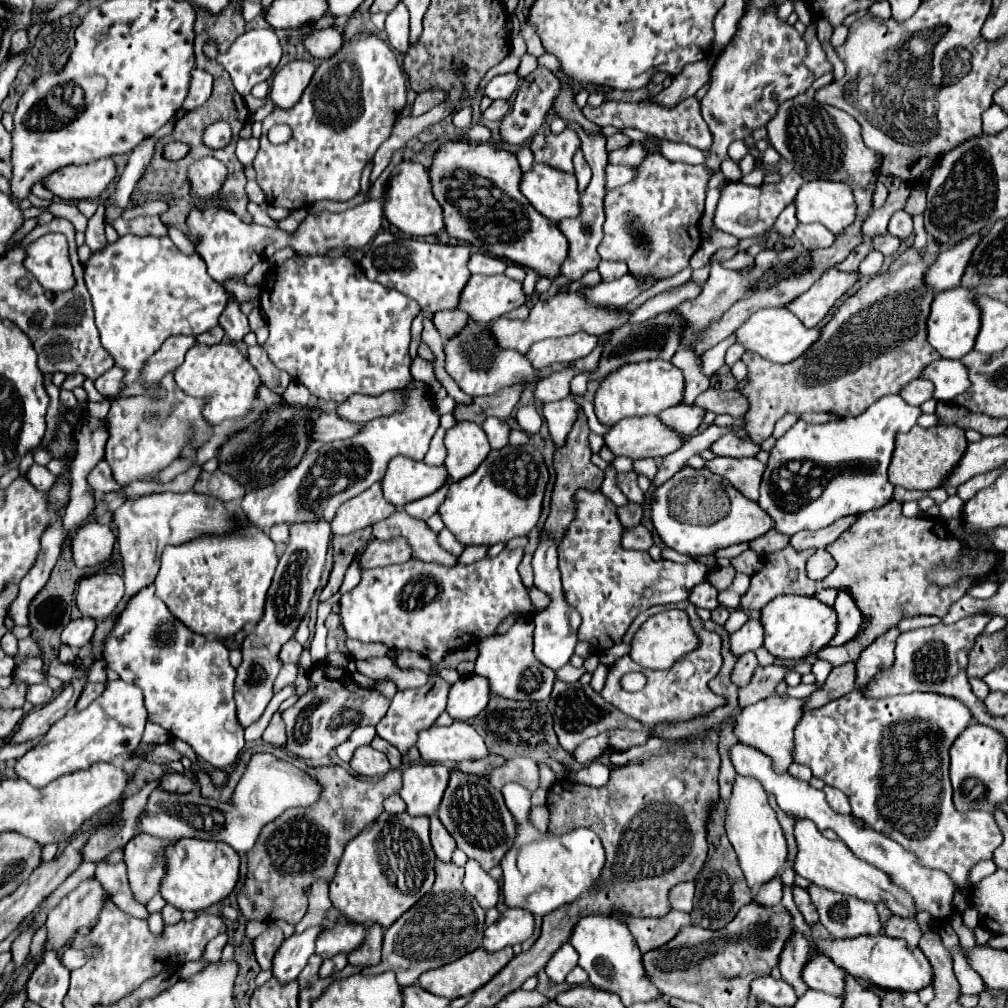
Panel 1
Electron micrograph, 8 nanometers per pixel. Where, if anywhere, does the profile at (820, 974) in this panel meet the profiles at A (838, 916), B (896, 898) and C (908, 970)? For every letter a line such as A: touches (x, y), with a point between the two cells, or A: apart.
A: apart
B: apart
C: touches (833, 961)

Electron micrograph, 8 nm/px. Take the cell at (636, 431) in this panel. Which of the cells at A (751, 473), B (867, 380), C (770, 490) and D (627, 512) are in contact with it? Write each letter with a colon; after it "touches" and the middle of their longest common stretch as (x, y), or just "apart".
A: apart
B: touches (672, 451)
C: apart
D: apart

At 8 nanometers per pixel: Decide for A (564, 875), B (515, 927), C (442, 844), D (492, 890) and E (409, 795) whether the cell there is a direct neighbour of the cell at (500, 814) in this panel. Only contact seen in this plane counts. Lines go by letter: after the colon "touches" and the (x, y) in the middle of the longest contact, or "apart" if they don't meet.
A: touches (514, 822)
B: apart
C: touches (446, 830)
D: touches (479, 864)
E: touches (444, 791)

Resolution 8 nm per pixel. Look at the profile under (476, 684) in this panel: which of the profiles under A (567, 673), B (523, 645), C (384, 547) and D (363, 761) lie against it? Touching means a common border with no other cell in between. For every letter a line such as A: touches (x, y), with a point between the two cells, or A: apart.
A: apart
B: touches (484, 678)
C: apart
D: apart

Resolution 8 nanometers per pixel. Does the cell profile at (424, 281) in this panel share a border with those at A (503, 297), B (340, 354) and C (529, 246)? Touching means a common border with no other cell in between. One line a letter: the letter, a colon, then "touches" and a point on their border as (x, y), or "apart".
A: touches (461, 291)
B: touches (388, 287)
C: touches (466, 243)

